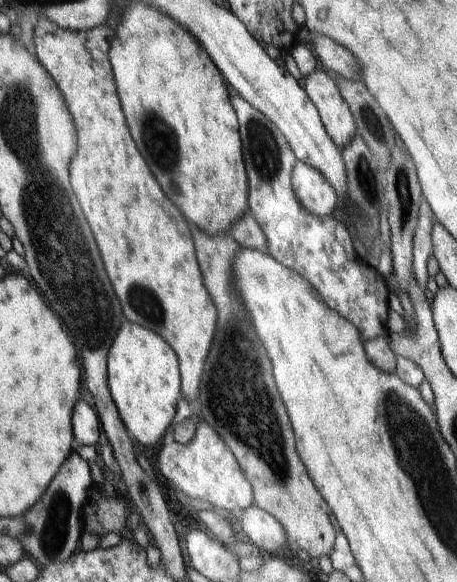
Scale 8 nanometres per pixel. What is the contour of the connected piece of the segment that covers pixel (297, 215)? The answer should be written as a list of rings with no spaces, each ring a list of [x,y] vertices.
[[[231,95],[231,105],[237,111],[241,139],[243,139],[243,155],[249,182],[249,209],[267,238],[270,255],[281,265],[295,270],[309,281],[333,311],[355,325],[363,343],[368,339],[389,336],[387,315],[390,309],[388,302],[390,291],[384,276],[370,266],[367,259],[361,259],[356,254],[354,241],[343,223],[333,216],[314,216],[299,203],[291,185],[291,172],[298,159],[279,128],[239,95]]]

